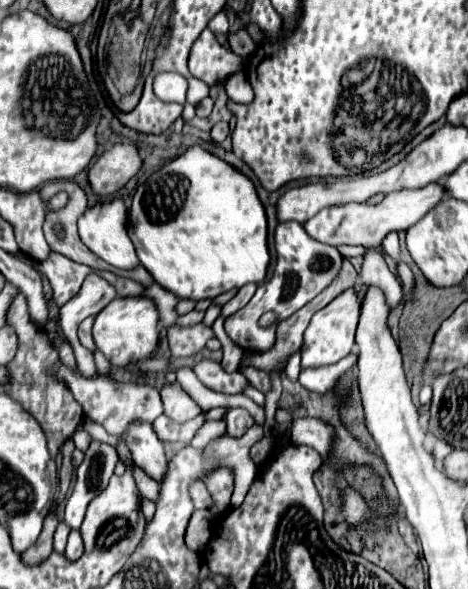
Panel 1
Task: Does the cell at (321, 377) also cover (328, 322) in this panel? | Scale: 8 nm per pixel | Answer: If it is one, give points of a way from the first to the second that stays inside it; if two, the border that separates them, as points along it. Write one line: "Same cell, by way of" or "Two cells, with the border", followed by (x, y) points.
Two cells, with the border (301, 368), (319, 368), (334, 365), (344, 356), (348, 356), (348, 354), (355, 351)

